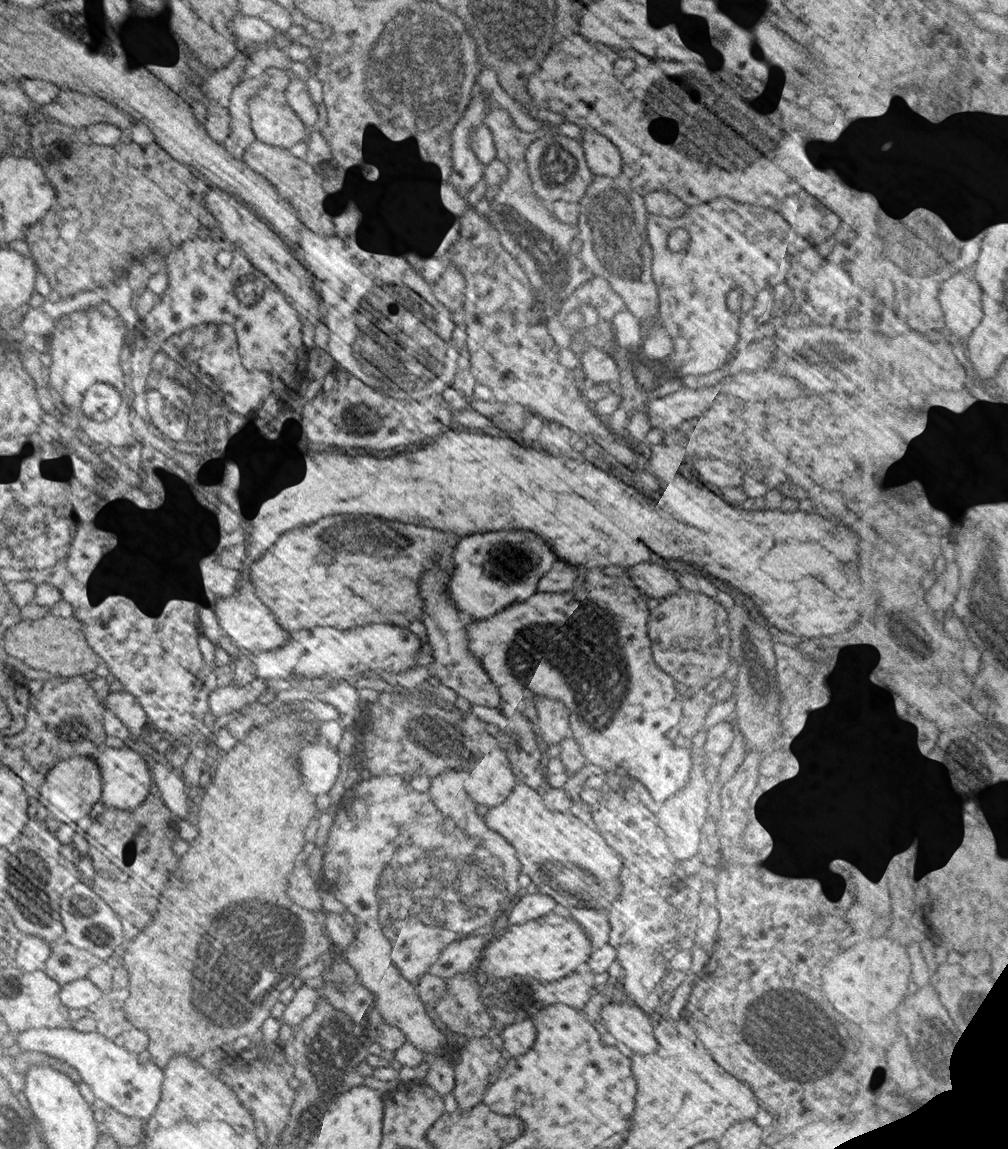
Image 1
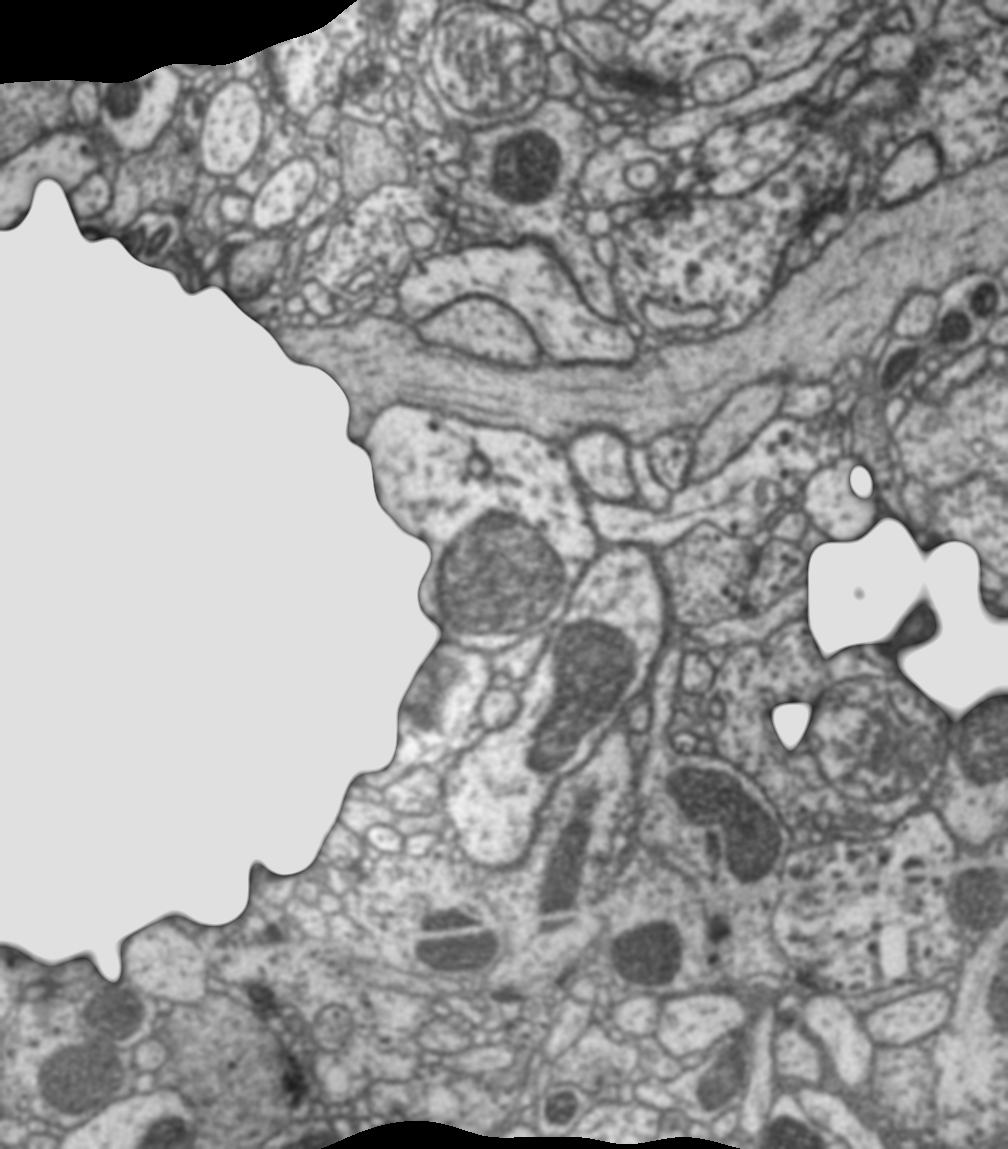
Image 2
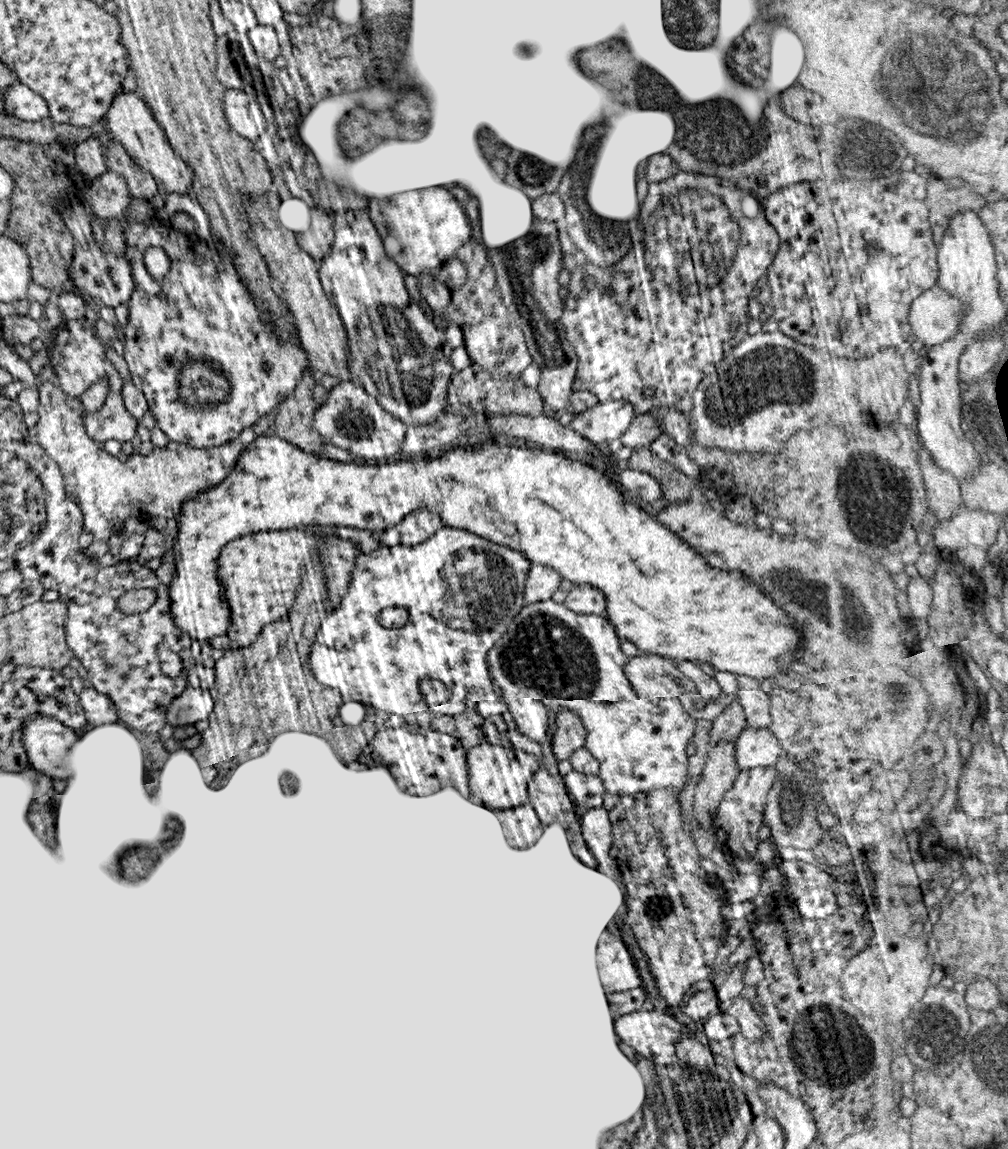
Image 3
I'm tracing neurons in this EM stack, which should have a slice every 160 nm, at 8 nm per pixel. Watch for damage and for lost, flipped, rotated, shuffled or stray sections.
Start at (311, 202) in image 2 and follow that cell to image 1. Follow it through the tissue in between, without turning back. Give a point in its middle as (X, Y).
(64, 720)

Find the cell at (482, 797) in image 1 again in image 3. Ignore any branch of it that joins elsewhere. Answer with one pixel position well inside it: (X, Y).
(497, 775)

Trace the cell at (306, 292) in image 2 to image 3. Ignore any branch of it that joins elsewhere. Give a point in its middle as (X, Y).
(192, 706)

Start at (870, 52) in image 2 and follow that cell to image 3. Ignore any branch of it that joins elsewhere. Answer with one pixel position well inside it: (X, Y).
(20, 102)

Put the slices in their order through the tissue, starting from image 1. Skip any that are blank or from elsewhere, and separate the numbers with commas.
1, 3, 2

